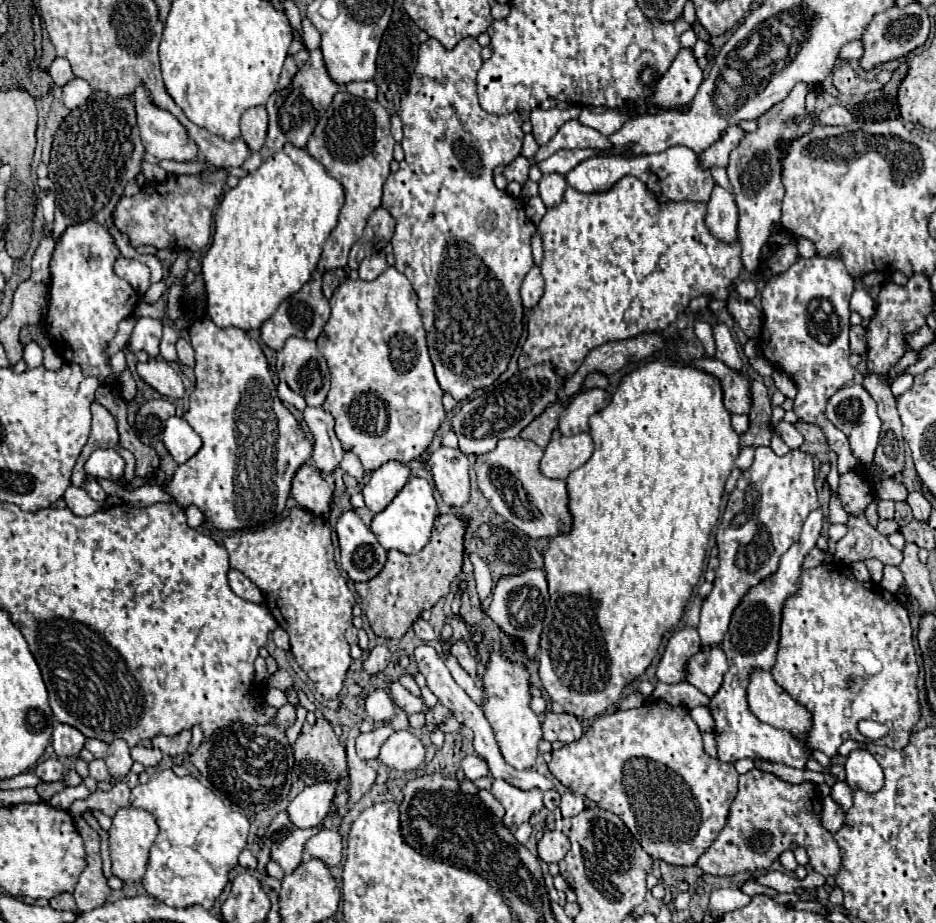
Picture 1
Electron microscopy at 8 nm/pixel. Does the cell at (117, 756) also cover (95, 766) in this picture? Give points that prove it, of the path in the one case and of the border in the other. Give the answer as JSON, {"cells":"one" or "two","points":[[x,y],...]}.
{"cells":"two","points":[[104,759],[106,765],[108,766],[110,775],[113,777],[114,781]]}

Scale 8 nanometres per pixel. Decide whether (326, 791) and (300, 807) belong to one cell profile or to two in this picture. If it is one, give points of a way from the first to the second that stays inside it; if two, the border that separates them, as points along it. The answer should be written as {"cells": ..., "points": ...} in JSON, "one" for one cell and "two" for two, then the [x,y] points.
{"cells":"one","points":[[313,804]]}

